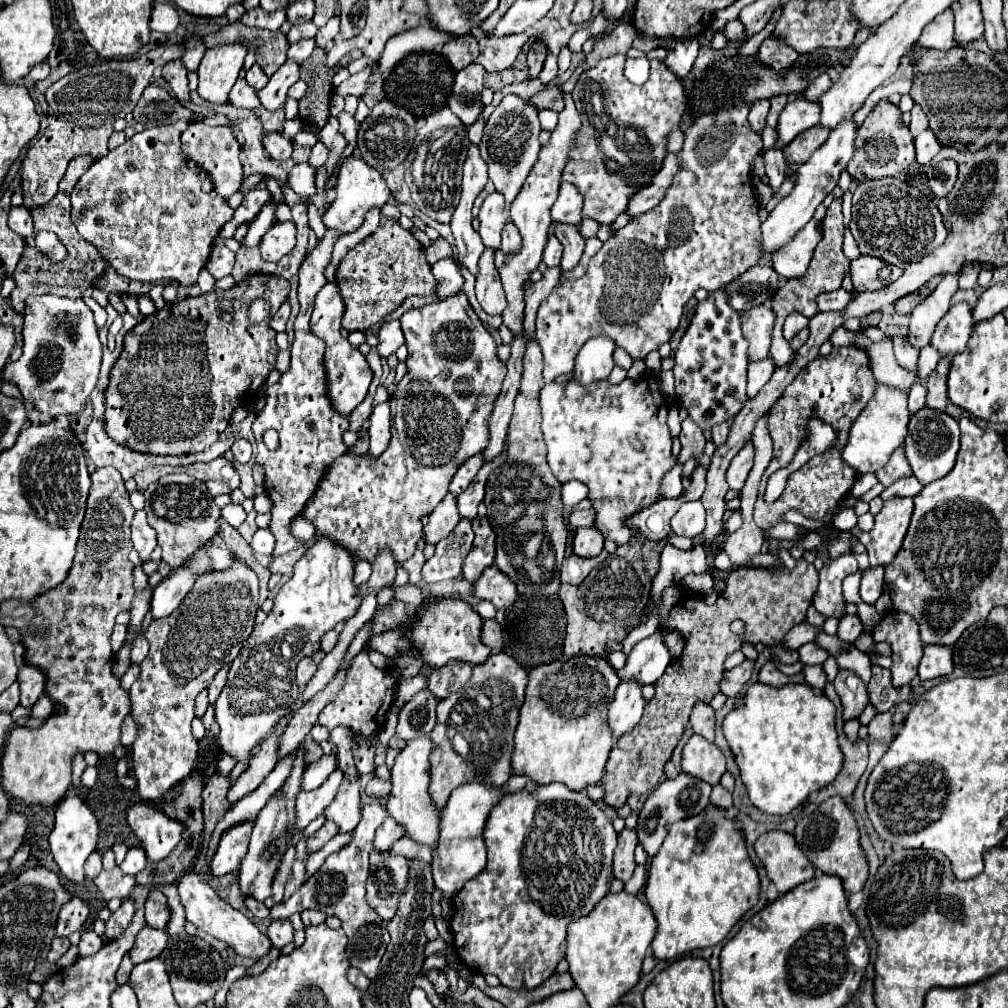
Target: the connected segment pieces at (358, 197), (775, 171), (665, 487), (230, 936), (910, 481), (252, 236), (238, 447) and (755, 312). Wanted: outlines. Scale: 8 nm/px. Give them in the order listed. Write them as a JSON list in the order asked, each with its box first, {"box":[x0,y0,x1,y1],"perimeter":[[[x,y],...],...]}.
[{"box":[321,156,391,234],"perimeter":[[[349,156],[343,164],[341,164],[341,170],[337,174],[337,184],[335,184],[335,190],[337,190],[337,196],[335,196],[335,202],[325,210],[325,214],[321,216],[323,218],[323,224],[325,228],[335,228],[337,234],[347,234],[347,232],[355,232],[361,222],[363,222],[363,216],[369,208],[373,206],[383,206],[391,192],[389,188],[385,186],[381,174],[367,166],[361,158],[355,158],[355,156]]]},{"box":[765,150,785,196],"perimeter":[[[765,150],[765,168],[767,168],[767,176],[769,176],[769,186],[773,190],[773,196],[779,192],[779,186],[785,180],[785,162],[783,162],[783,152],[777,150]]]},{"box":[659,462,683,498],"perimeter":[[[677,462],[661,480],[661,488],[659,488],[659,494],[661,498],[673,498],[673,496],[679,496],[683,492],[683,486],[681,486],[681,462]]]},{"box":[177,872,271,960],"perimeter":[[[195,872],[185,874],[177,882],[177,888],[181,894],[181,904],[185,906],[185,912],[187,912],[187,920],[193,922],[199,930],[205,930],[213,938],[227,942],[235,950],[235,954],[251,958],[251,960],[259,960],[269,952],[271,940],[265,934],[261,934],[259,928],[245,914],[231,908],[223,898],[219,898],[217,892],[207,882],[203,882],[199,874],[195,874]]]},{"box":[881,476,923,500],"perimeter":[[[909,476],[909,478],[901,478],[899,482],[895,482],[895,484],[891,484],[889,488],[885,488],[883,492],[881,492],[881,498],[883,500],[891,500],[891,498],[895,498],[895,496],[917,496],[919,492],[923,490],[923,484],[921,482],[917,482],[917,478],[915,476]]]},{"box":[241,202,279,248],"perimeter":[[[267,202],[267,206],[263,206],[259,216],[249,224],[249,230],[247,230],[245,240],[241,242],[241,248],[253,248],[261,242],[263,234],[273,226],[273,216],[275,216],[277,206],[279,204],[275,204],[275,202]]]},{"box":[231,440,251,462],"perimeter":[[[235,440],[231,446],[231,452],[235,454],[237,462],[249,462],[251,460],[251,444],[247,440]]]},{"box":[741,306,775,362],"perimeter":[[[755,306],[741,314],[741,330],[745,340],[749,342],[747,348],[749,362],[761,360],[769,354],[773,322],[775,322],[773,310],[767,306]]]}]

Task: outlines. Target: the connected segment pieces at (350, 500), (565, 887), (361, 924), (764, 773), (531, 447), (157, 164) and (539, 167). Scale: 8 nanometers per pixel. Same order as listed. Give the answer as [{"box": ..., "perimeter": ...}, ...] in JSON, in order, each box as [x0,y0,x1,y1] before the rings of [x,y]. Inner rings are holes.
[{"box":[301,294,507,562],"perimeter":[[[465,294],[447,298],[447,302],[435,302],[405,312],[401,316],[401,328],[407,340],[405,344],[409,356],[407,376],[403,376],[403,380],[397,384],[393,400],[389,400],[389,448],[377,460],[371,456],[353,456],[351,452],[337,458],[301,514],[305,520],[315,524],[317,536],[329,534],[327,538],[335,538],[343,548],[351,552],[353,558],[369,562],[383,548],[395,552],[397,562],[405,562],[413,556],[417,542],[423,538],[421,516],[431,514],[431,510],[445,498],[449,492],[449,482],[459,466],[467,458],[485,450],[489,442],[487,418],[507,372],[505,364],[497,358],[497,344],[493,336],[481,324]]]},{"box":[453,784,617,990],"perimeter":[[[547,784],[535,792],[503,794],[503,800],[489,812],[483,838],[489,854],[487,866],[471,882],[465,882],[463,890],[453,898],[453,944],[469,970],[495,974],[503,986],[513,990],[531,990],[543,984],[555,972],[557,962],[565,958],[567,926],[587,916],[609,892],[617,832],[605,812],[585,792],[569,790],[565,784]]]},{"box":[271,802,389,978],"perimeter":[[[377,802],[363,806],[361,822],[353,830],[351,842],[347,846],[343,846],[339,852],[333,852],[331,856],[327,856],[323,866],[287,902],[275,904],[271,908],[271,916],[275,920],[289,918],[291,914],[303,912],[303,910],[319,910],[327,916],[339,918],[341,928],[349,938],[347,940],[347,958],[349,958],[351,966],[359,968],[367,978],[377,976],[381,956],[389,944],[387,922],[383,922],[365,900],[365,882],[367,882],[367,874],[369,874],[369,852],[373,848],[375,830],[381,826],[385,816],[387,816],[385,806],[381,806]]]},{"box":[723,682,843,814],"perimeter":[[[757,682],[749,686],[741,704],[725,716],[723,734],[739,762],[751,804],[765,814],[789,814],[811,792],[835,780],[843,762],[835,732],[835,706],[807,684],[771,688]]]},{"box":[483,340,567,594],"perimeter":[[[535,340],[527,342],[523,356],[521,388],[515,398],[513,418],[507,428],[505,462],[489,474],[485,486],[483,504],[487,506],[487,520],[497,534],[497,560],[495,566],[517,582],[519,594],[557,594],[559,590],[559,566],[565,556],[567,528],[563,520],[561,504],[561,482],[553,476],[547,464],[547,448],[541,432],[541,408],[539,392],[543,388],[543,358],[541,348]],[[503,520],[515,520],[513,530],[503,526]]]},{"box":[71,126,233,286],"perimeter":[[[175,126],[149,128],[95,160],[71,192],[71,220],[75,222],[79,234],[97,246],[103,258],[127,258],[125,262],[137,262],[139,280],[153,282],[153,266],[147,258],[155,258],[155,284],[171,280],[181,286],[191,286],[197,284],[197,274],[207,264],[213,242],[223,224],[233,218],[233,208],[225,198],[219,198],[219,194],[207,194],[201,190],[199,174],[189,168],[187,160],[181,158],[179,136],[181,132]]]},{"box":[499,90,581,336],"perimeter":[[[563,90],[563,102],[565,102],[565,108],[559,114],[559,124],[551,132],[549,144],[541,148],[539,158],[537,158],[531,174],[527,176],[521,192],[517,194],[517,198],[511,204],[511,210],[509,210],[511,220],[515,222],[515,226],[517,226],[517,230],[521,234],[521,248],[517,252],[511,252],[511,254],[505,256],[505,262],[499,268],[499,276],[501,276],[501,282],[503,282],[503,290],[507,294],[507,308],[503,310],[503,324],[513,332],[513,336],[521,336],[523,334],[523,308],[525,308],[523,288],[529,282],[529,274],[533,270],[537,270],[537,266],[541,262],[543,246],[547,242],[547,236],[549,236],[549,230],[551,230],[551,224],[553,224],[549,212],[551,212],[551,206],[557,200],[561,172],[563,172],[563,166],[565,166],[565,160],[567,160],[565,156],[567,156],[569,148],[573,146],[575,134],[577,134],[577,130],[581,126],[579,112],[575,108],[575,102],[573,102],[569,90]]]}]

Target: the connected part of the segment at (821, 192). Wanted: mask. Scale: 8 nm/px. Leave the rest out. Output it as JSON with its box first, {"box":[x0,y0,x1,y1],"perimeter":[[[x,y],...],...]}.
{"box":[761,122,857,256],"perimeter":[[[847,122],[847,126],[839,126],[839,130],[835,130],[835,134],[829,134],[829,140],[805,162],[799,166],[797,172],[797,180],[795,180],[795,188],[791,190],[789,196],[785,196],[769,214],[769,218],[761,224],[761,242],[763,242],[763,256],[773,254],[775,250],[779,250],[785,242],[789,242],[789,238],[795,236],[795,232],[799,228],[803,228],[811,218],[815,208],[823,202],[823,198],[827,194],[833,192],[833,188],[839,182],[841,172],[845,170],[847,162],[853,158],[855,146],[853,140],[857,136],[855,130],[855,122]]]}

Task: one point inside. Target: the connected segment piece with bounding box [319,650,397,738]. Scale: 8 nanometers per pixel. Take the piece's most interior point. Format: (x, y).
(362, 705)

